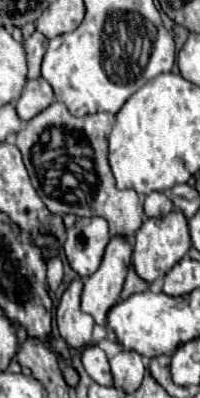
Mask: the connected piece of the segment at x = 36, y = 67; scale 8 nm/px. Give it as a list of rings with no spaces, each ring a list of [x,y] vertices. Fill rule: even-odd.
[[[34,31],[24,41],[24,49],[28,55],[28,77],[30,79],[40,75],[40,65],[42,65],[42,57],[46,53],[46,45],[48,45],[48,39],[42,37],[42,33],[38,33],[38,31]]]

